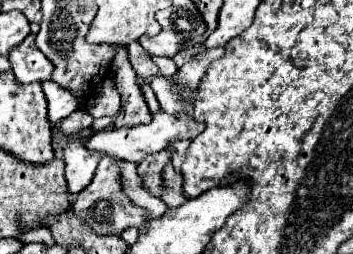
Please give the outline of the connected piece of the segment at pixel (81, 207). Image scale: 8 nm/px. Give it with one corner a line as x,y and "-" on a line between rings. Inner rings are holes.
101,159
95,177
87,189
83,189
75,203
75,213
97,233
97,235
119,235
127,227
141,227
145,223
145,209
131,203
131,199
121,189
119,165
111,159

